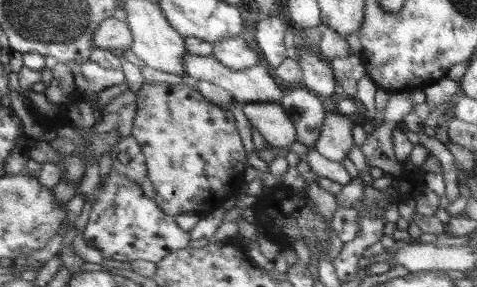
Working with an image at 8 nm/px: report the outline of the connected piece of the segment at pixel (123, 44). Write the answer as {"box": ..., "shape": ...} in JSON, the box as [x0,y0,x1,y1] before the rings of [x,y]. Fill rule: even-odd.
{"box":[95,16,135,51],"shape":[[[114,16],[101,23],[95,45],[101,49],[113,51],[129,51],[135,46],[135,32],[128,21],[119,20]]]}

